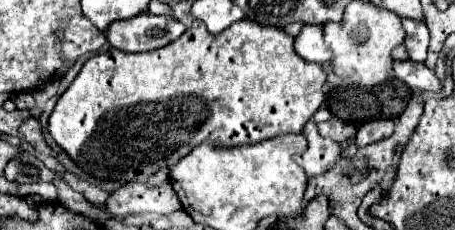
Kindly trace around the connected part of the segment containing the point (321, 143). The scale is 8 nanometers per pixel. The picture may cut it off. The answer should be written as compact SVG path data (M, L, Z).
M308 121L302 129L302 135L308 141L308 147L304 153L298 153L294 157L294 161L308 173L308 175L320 175L326 169L330 169L338 157L340 157L340 143L332 141L332 139L324 139L320 137L318 129L316 129L316 121Z

